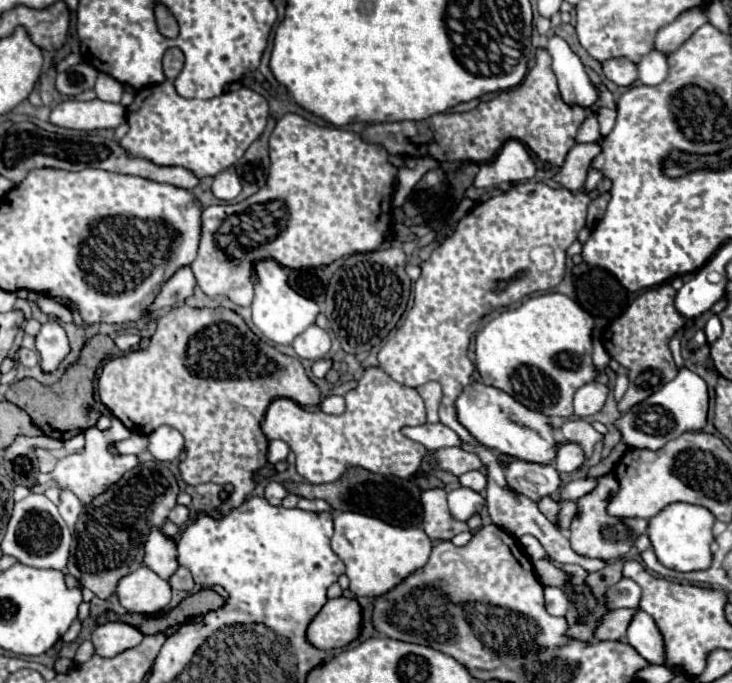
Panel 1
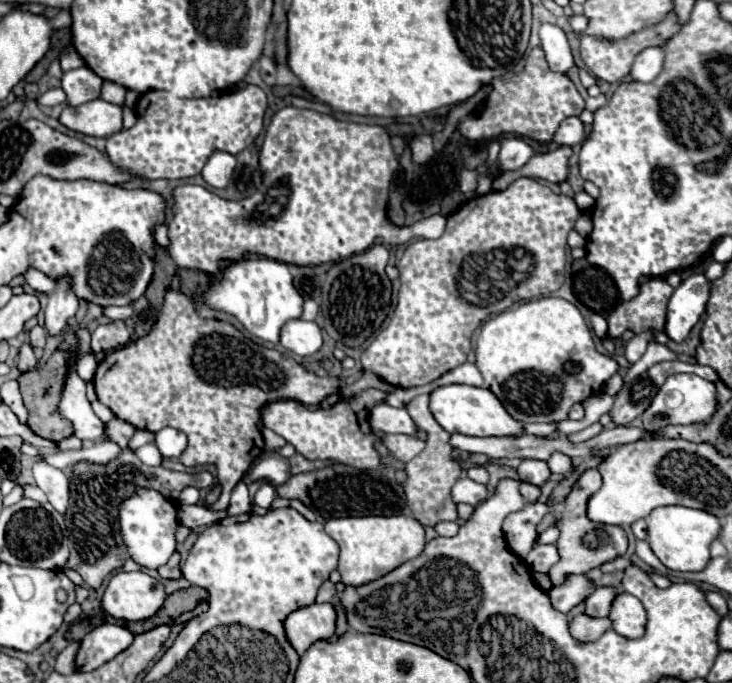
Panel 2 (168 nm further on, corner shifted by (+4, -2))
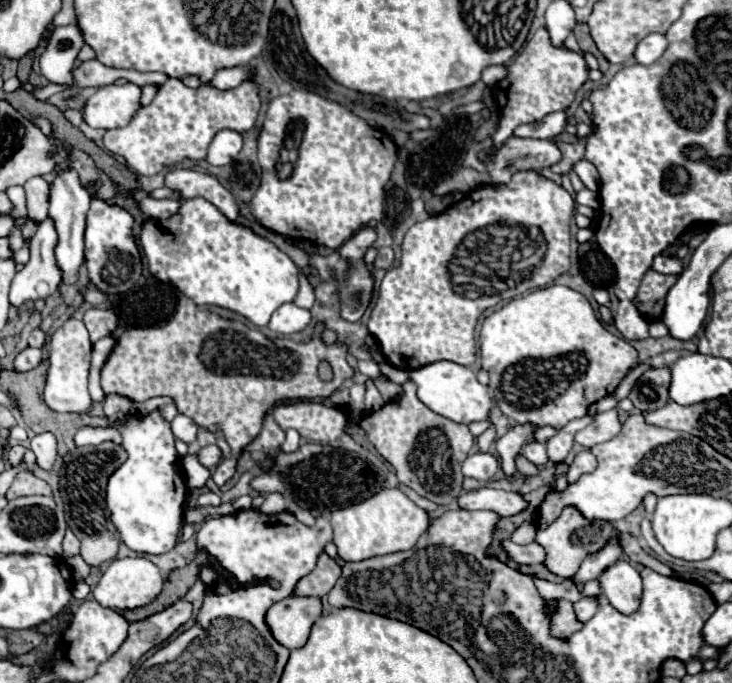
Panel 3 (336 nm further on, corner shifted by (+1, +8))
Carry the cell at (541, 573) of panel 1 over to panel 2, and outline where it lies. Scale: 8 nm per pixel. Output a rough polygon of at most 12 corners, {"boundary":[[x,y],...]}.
{"boundary":[[587,469],[563,501],[553,585],[627,551],[621,527],[587,519],[601,487]]}

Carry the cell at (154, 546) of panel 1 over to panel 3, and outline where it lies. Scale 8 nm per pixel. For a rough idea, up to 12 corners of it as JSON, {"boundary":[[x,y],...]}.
{"boundary":[[158,411],[120,425],[106,505],[136,553],[174,549],[186,483]]}

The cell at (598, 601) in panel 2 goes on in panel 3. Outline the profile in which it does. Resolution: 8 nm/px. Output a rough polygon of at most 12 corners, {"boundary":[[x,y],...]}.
{"boundary":[[582,597],[574,603],[580,621],[598,611],[598,597]]}

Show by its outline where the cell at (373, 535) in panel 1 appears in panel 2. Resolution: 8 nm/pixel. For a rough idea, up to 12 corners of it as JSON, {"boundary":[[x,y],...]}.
{"boundary":[[407,515],[329,519],[341,581],[365,585],[425,547]]}

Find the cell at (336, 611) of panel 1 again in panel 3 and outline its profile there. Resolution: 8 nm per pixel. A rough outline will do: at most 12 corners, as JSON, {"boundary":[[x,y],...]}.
{"boundary":[[290,595],[268,609],[280,645],[306,645],[320,597]]}

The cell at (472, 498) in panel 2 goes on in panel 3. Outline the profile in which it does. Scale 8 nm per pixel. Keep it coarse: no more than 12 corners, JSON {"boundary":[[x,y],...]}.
{"boundary":[[474,453],[462,463],[462,475],[480,483],[492,481],[498,461]]}

